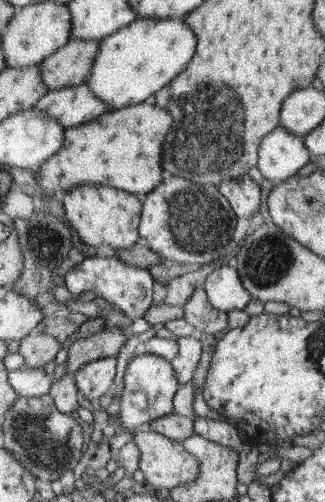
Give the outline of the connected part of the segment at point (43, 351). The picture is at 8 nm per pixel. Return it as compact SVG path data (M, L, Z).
M45 333L27 335L20 341L19 353L23 356L24 366L43 368L51 362L60 351L61 345L57 340Z

